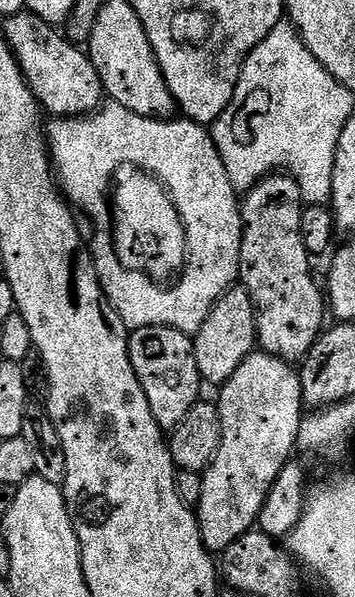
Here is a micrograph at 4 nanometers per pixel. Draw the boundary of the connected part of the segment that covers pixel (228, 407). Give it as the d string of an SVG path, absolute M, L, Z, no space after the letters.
M253 354L246 358L246 362L242 362L242 366L238 368L232 375L228 383L223 385L219 389L220 400L218 399L218 407L220 410L220 425L222 426L222 438L220 439L220 445L216 451L216 457L212 460L212 465L207 468L203 473L202 479L204 479L204 485L200 488L200 508L198 507L198 519L200 521L200 537L204 540L204 545L208 548L208 551L213 554L227 553L228 549L234 544L240 543L242 537L248 535L257 527L260 512L264 508L266 498L270 494L270 490L276 485L276 480L285 468L289 467L290 461L288 460L292 456L292 452L297 451L296 439L300 433L300 421L302 419L302 413L300 408L304 404L304 391L300 385L300 374L295 367L292 367L289 363L283 360L278 360L274 356L267 354Z

